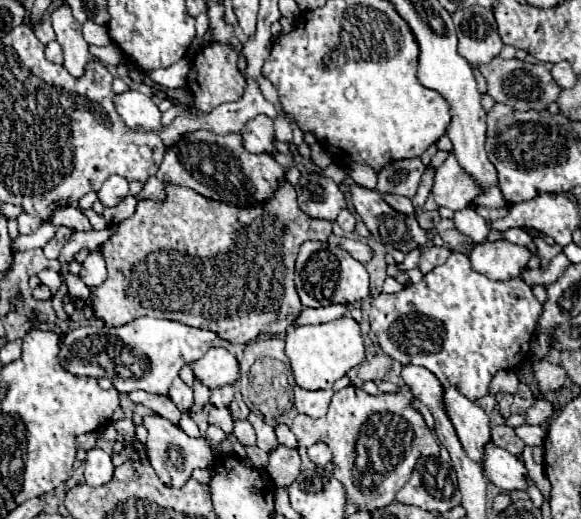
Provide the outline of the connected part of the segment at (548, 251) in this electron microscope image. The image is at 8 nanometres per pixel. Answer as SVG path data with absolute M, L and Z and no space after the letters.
M533 236L533 240L535 240L537 248L539 248L541 268L547 268L547 264L551 262L551 258L553 258L553 256L557 256L557 254L561 252L561 246L559 246L559 244L555 244L555 246L549 246L549 244L545 244L545 242L543 242L543 238L537 238L537 236Z

